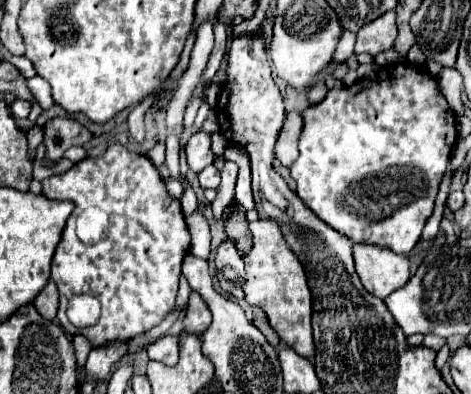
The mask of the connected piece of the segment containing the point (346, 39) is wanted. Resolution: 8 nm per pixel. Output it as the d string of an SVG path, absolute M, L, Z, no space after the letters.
M343 32L337 50L333 52L333 64L335 62L345 62L349 56L353 56L353 48L355 48L355 34L353 32Z

